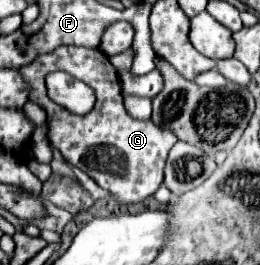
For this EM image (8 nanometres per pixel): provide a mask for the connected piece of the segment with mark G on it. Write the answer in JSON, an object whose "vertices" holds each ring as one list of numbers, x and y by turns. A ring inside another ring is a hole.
{"vertices":[[63,45,24,66,22,74,32,86,30,100,46,108,48,124,50,124,50,142,56,150,60,150,66,162,84,170,92,180,96,180,100,188,108,190,120,204,138,204,154,196,154,192,160,188,164,180,168,152,178,142,176,134,164,132,160,126,152,124,152,120,136,120,126,112,120,84,118,84,118,70,114,72,104,52,92,48],[56,70,68,72,74,78,86,82,90,88,94,88,96,106,90,114,86,116,72,114,64,106,58,106,48,98,44,80,50,72]]}

